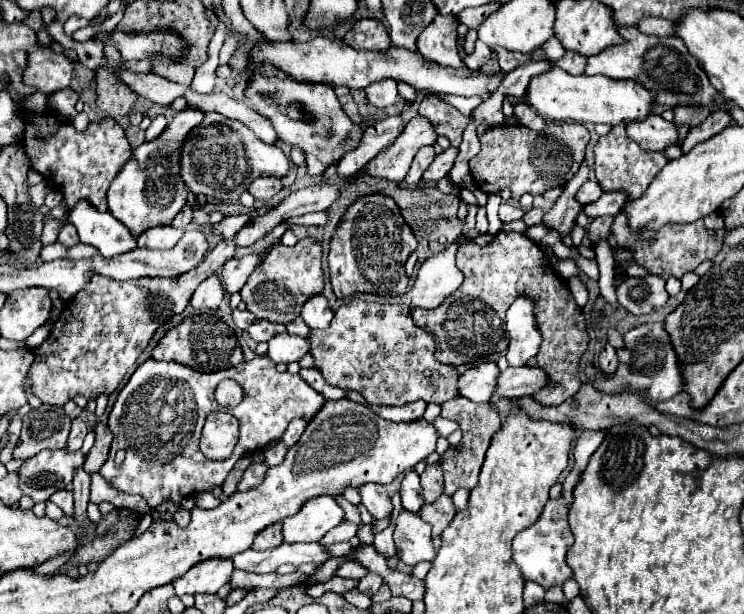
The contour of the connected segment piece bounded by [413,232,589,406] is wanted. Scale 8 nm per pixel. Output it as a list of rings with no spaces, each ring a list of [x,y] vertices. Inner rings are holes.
[[[499,232],[495,236],[495,240],[485,248],[477,246],[475,242],[461,244],[457,250],[457,268],[465,274],[465,280],[457,292],[453,292],[449,298],[445,298],[445,302],[441,306],[437,306],[435,310],[421,310],[421,308],[413,310],[415,324],[421,326],[423,330],[431,332],[437,338],[435,340],[437,342],[435,358],[443,364],[461,366],[461,364],[471,364],[471,362],[477,364],[483,358],[487,358],[489,354],[503,352],[507,346],[505,312],[511,306],[511,302],[515,300],[515,296],[531,294],[533,298],[537,298],[537,324],[541,328],[543,337],[537,354],[537,366],[549,374],[549,386],[545,390],[539,390],[533,398],[537,398],[541,404],[547,404],[547,406],[561,404],[563,400],[571,398],[581,386],[579,360],[581,360],[581,354],[587,350],[589,334],[587,334],[587,326],[583,324],[583,320],[585,320],[583,310],[573,300],[567,282],[559,274],[553,272],[549,258],[543,254],[543,250],[521,232]],[[451,328],[459,328],[459,332],[451,334]]]

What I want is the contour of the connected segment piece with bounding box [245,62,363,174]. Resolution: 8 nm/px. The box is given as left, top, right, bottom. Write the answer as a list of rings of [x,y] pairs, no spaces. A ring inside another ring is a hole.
[[[247,62],[245,70],[249,72],[245,86],[245,102],[271,122],[281,142],[299,146],[303,150],[307,174],[323,174],[327,166],[335,164],[345,152],[357,146],[363,130],[359,124],[353,124],[349,116],[341,110],[341,104],[331,86],[321,86],[317,82],[297,82],[295,78],[289,78],[289,74],[281,74],[273,66],[257,66],[257,62]],[[265,94],[273,94],[273,102],[277,102],[279,106],[285,106],[285,102],[301,102],[301,106],[305,106],[305,110],[313,114],[313,122],[293,122],[291,118],[285,118],[281,110],[265,102]]]

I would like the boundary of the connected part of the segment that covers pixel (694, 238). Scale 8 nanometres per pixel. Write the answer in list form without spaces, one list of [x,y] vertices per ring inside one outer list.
[[[617,214],[615,222],[613,222],[611,244],[619,246],[619,248],[623,246],[623,248],[635,252],[637,264],[661,278],[669,278],[669,276],[681,278],[685,272],[695,270],[703,260],[711,260],[723,246],[723,242],[715,240],[713,232],[703,226],[703,220],[693,222],[693,224],[671,224],[671,226],[661,228],[659,232],[645,232],[637,238],[629,232],[629,226],[627,226],[627,220],[623,214]]]

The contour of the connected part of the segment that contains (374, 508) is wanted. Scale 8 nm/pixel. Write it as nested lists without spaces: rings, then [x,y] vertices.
[[[365,484],[359,488],[361,494],[361,504],[369,510],[369,514],[373,518],[385,518],[391,514],[393,506],[391,506],[391,498],[387,496],[385,486],[377,486],[377,484]]]

